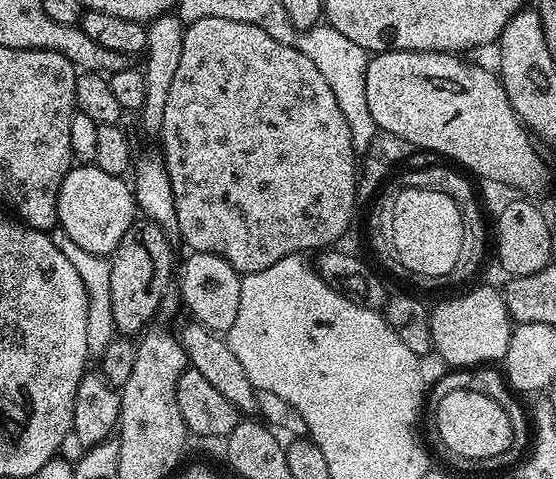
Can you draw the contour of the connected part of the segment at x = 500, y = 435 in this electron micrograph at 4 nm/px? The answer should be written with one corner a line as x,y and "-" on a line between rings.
472,390
446,391
447,395
435,406
435,430
447,450
452,450
459,458
483,458
501,456
512,449
509,416
497,400
489,400
481,392

